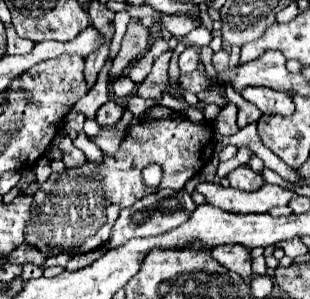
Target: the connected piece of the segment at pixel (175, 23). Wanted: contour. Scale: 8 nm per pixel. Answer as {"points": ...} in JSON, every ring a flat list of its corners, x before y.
{"points":[[162,16,160,20,162,20,162,24,166,26,166,30,168,30,174,38,184,38,188,32,192,32,194,28,200,26,200,24,196,24,196,20,180,18,180,16]]}

